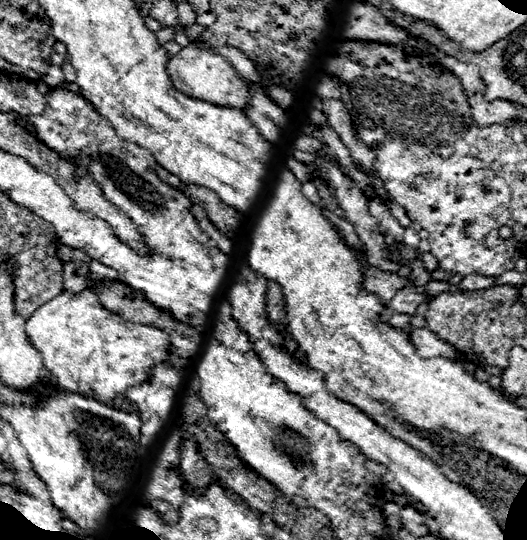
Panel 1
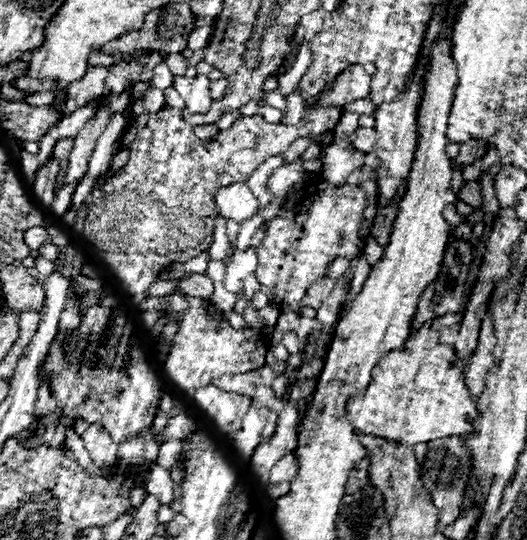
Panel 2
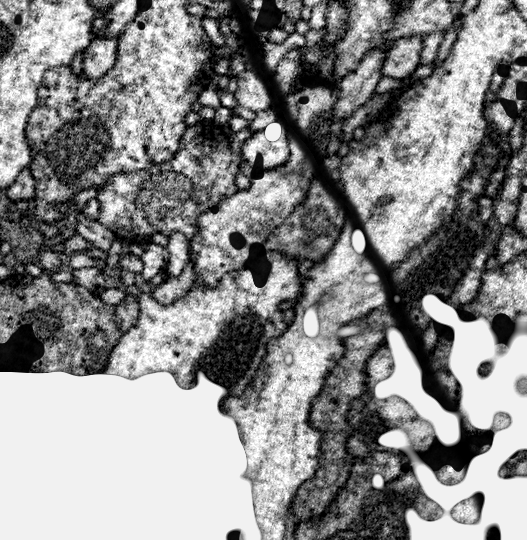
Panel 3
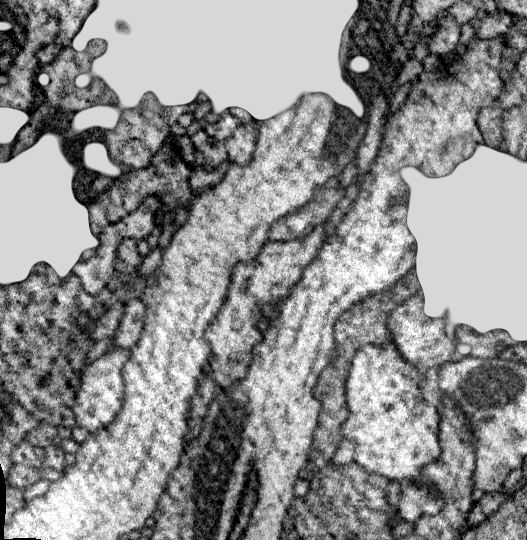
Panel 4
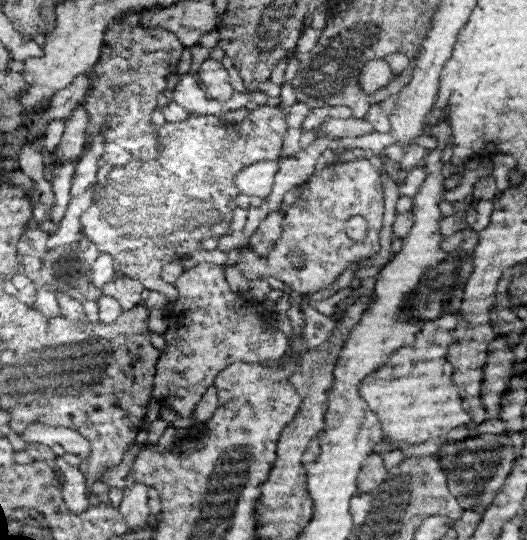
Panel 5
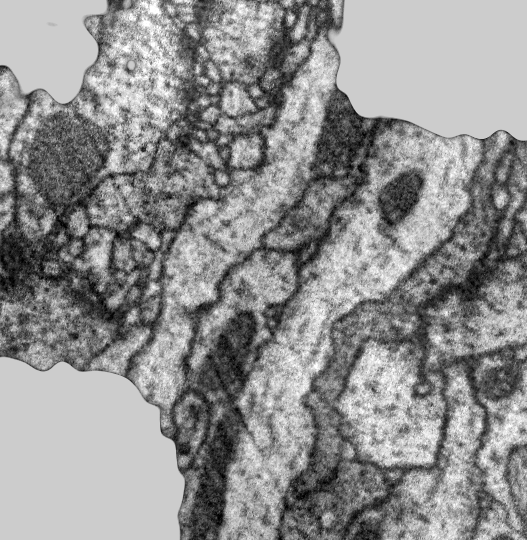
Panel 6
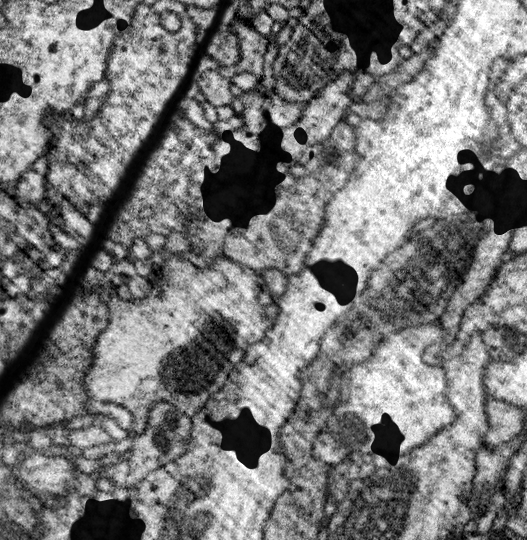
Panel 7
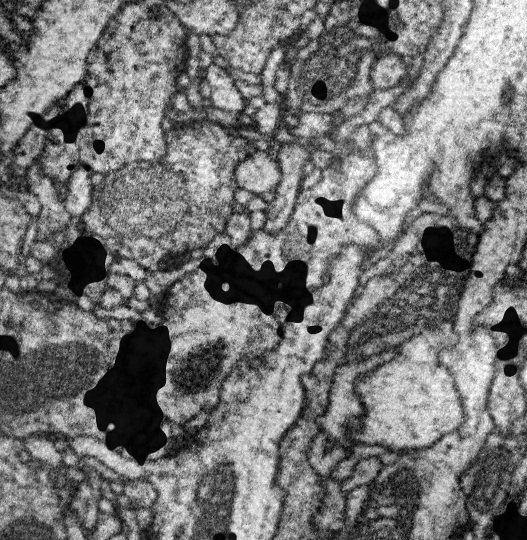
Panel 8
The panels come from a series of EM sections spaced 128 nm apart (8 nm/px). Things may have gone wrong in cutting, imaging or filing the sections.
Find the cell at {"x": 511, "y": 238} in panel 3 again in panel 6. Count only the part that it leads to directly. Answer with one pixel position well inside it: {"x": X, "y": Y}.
{"x": 519, "y": 245}

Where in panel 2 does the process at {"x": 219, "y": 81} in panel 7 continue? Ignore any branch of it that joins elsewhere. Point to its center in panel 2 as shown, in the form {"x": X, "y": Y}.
{"x": 195, "y": 89}

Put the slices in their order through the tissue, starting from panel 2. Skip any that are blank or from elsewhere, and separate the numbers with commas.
2, 5, 8, 7, 3, 6, 4, 1

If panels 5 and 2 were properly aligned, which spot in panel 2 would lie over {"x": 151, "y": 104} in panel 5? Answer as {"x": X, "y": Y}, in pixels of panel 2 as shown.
{"x": 131, "y": 119}

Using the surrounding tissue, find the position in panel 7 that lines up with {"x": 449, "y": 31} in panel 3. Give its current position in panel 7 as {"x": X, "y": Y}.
{"x": 444, "y": 19}

